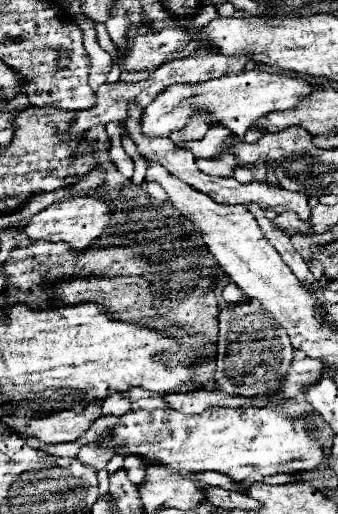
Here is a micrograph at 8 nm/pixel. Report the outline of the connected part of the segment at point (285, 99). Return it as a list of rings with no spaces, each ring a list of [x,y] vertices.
[[[241,72],[229,74],[215,80],[199,82],[199,84],[173,84],[163,90],[147,108],[145,118],[141,122],[141,130],[145,136],[169,136],[175,130],[181,130],[189,124],[189,120],[199,114],[209,114],[209,124],[221,124],[231,130],[235,136],[243,138],[247,128],[261,116],[273,110],[289,110],[295,108],[299,100],[309,96],[317,86],[307,84],[301,78],[289,78],[285,74],[267,74],[267,72]]]

